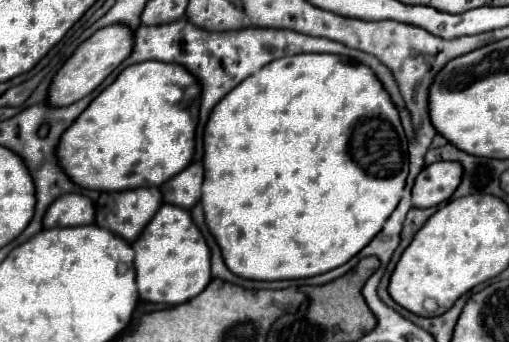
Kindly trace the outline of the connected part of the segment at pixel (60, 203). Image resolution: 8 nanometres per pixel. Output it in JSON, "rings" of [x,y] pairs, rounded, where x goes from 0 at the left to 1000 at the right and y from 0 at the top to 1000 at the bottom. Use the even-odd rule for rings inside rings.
{"rings":[[[124,567],[92,608],[84,632],[84,667],[167,661],[167,655],[183,655],[183,637],[187,637],[187,614],[171,573]]]}

